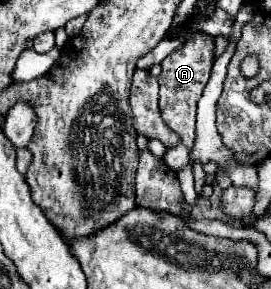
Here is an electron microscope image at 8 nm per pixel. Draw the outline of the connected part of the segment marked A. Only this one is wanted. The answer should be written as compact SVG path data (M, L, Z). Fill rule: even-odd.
M191 33L189 41L181 49L177 49L169 57L165 57L161 63L161 75L159 75L161 117L163 117L165 125L181 137L181 143L187 145L187 149L191 149L191 143L195 137L197 99L201 97L201 93L207 85L207 79L211 75L211 67L213 67L213 59L215 59L213 45L215 45L213 37L203 35L203 33Z

